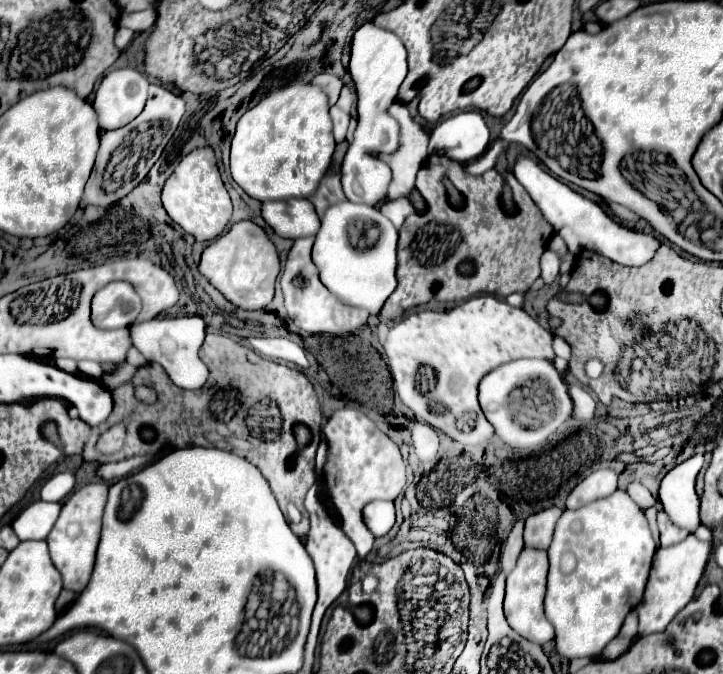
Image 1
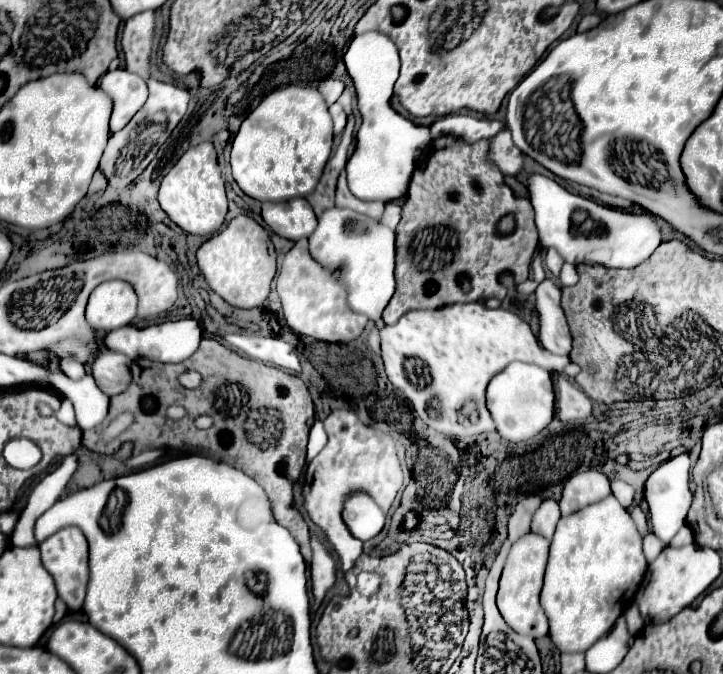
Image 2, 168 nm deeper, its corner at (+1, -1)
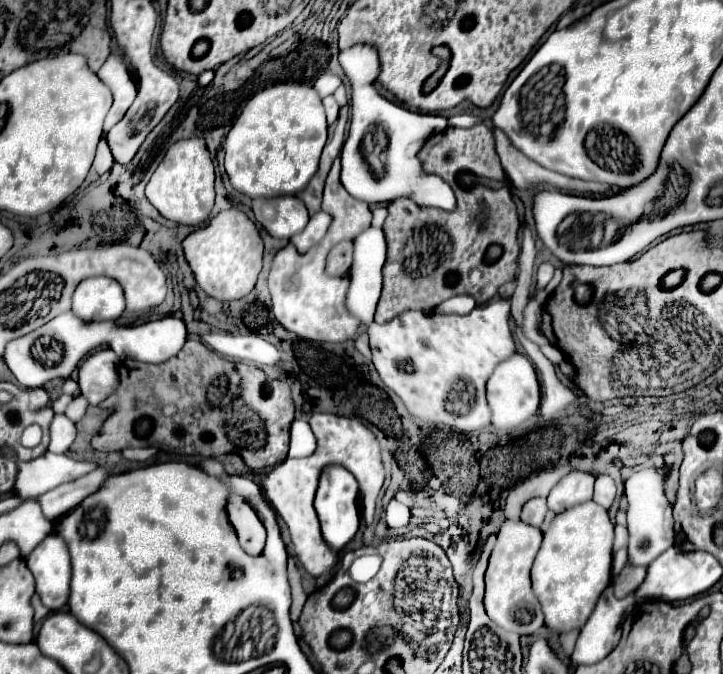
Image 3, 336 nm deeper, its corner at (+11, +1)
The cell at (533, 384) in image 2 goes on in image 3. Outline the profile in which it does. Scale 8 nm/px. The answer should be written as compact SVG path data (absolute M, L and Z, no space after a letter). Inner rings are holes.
M513 354L503 360L487 382L487 404L491 408L491 424L499 430L513 430L537 414L539 408L539 382L533 364L523 354Z

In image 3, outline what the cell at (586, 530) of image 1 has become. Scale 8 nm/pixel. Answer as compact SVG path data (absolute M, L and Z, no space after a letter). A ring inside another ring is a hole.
M589 500L557 514L543 534L543 544L533 562L531 580L539 600L545 626L559 634L581 630L593 614L599 596L611 584L613 566L613 524L603 506Z

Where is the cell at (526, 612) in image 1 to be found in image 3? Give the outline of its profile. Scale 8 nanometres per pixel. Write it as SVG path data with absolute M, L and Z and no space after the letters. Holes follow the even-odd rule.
M503 522L495 550L489 558L489 568L485 574L485 610L487 616L501 628L517 634L533 634L543 626L543 612L531 590L529 570L533 558L541 546L541 530L525 526L525 522Z

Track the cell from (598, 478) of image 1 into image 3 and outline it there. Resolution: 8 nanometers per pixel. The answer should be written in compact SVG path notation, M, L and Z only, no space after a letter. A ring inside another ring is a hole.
M571 472L571 474L563 476L557 482L557 486L551 490L551 494L547 498L547 506L555 514L559 514L571 506L577 506L577 504L591 500L593 488L595 488L595 476L593 474Z

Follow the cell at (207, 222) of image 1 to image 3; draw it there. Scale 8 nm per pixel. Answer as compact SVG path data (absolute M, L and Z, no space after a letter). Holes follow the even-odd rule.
M189 138L189 140L175 142L167 150L159 168L151 176L145 194L147 194L147 200L159 210L159 214L163 218L167 218L175 224L201 226L203 222L207 222L207 218L213 210L213 200L215 200L213 182L215 182L215 172L213 172L213 162L211 162L209 150L205 146L205 140Z

